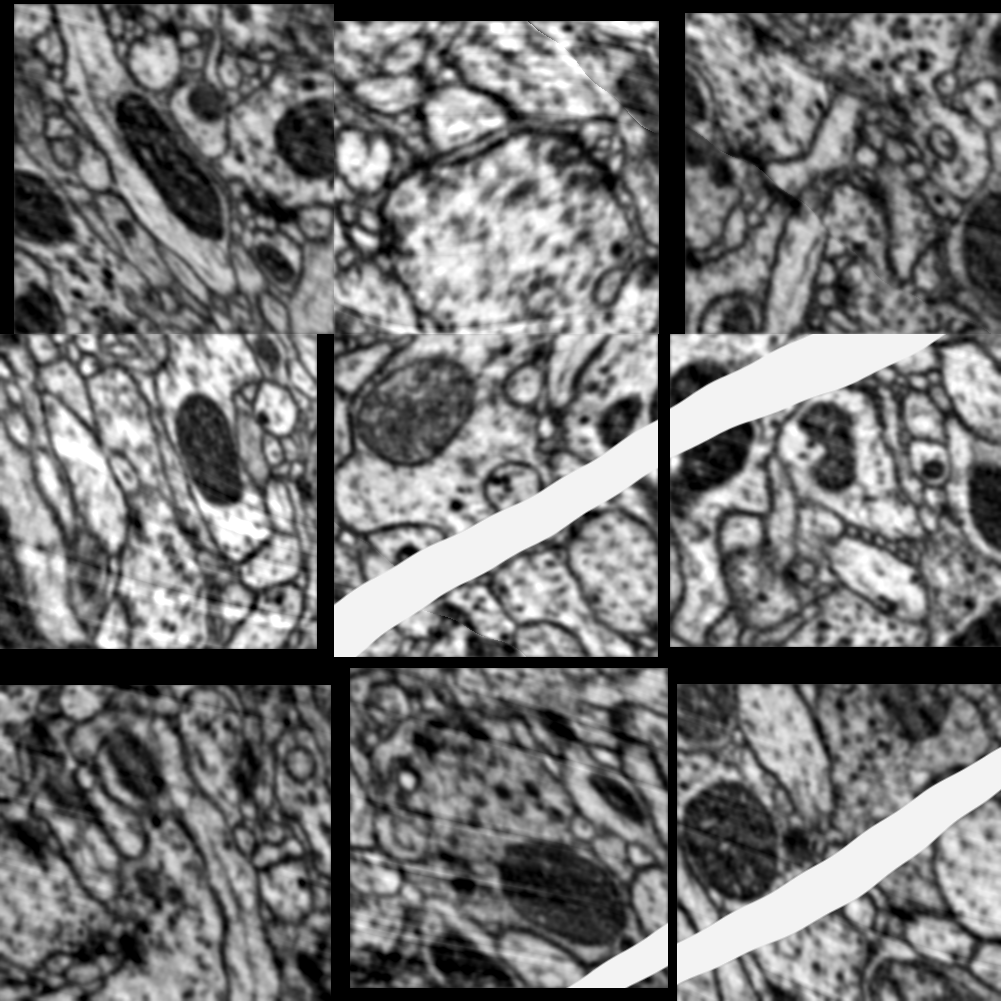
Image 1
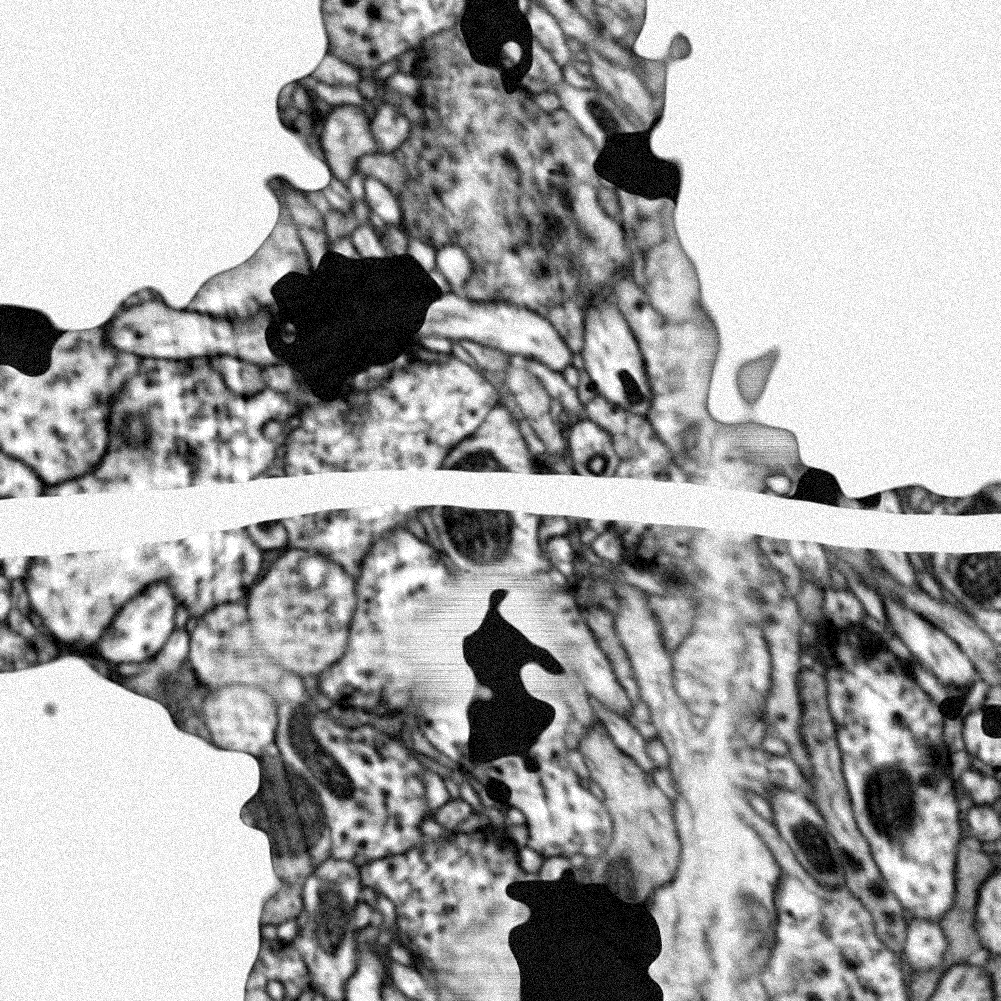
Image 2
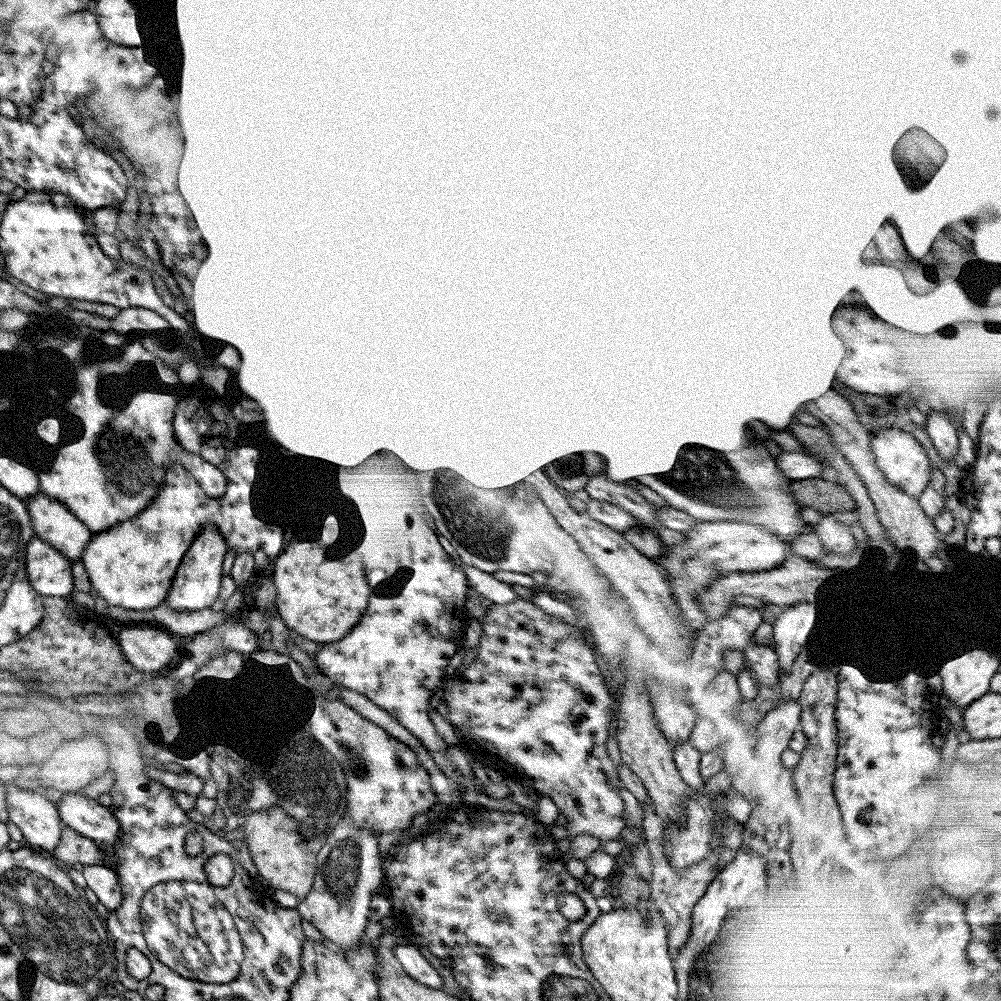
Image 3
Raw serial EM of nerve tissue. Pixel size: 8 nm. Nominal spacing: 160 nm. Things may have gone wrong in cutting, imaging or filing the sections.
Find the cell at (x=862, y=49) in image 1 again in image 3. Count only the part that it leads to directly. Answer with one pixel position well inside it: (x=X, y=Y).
(x=536, y=709)

